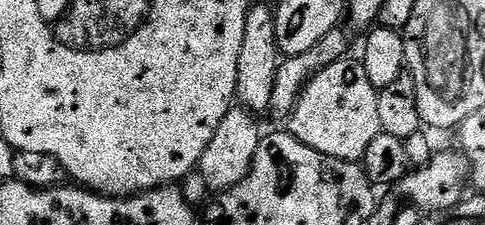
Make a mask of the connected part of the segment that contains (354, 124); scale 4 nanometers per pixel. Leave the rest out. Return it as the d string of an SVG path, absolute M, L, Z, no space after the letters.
M341 59L322 68L303 91L294 114L289 116L288 130L304 145L333 159L362 161L368 145L381 132L378 90L368 81L368 73L360 61Z

